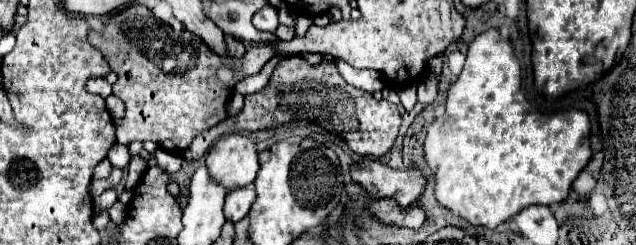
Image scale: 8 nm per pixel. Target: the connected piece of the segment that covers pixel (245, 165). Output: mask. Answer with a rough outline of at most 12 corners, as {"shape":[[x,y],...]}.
{"shape":[[225,135],[205,155],[227,191],[253,185],[255,141]]}

